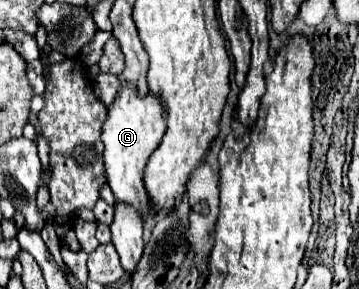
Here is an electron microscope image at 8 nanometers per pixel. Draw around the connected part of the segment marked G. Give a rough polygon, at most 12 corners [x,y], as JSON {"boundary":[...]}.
{"boundary":[[119,77],[101,139],[117,201],[147,211],[143,169],[167,129],[157,93]]}

